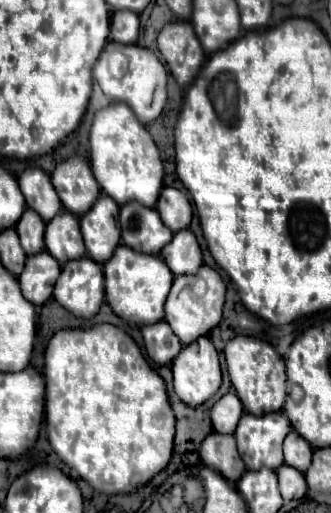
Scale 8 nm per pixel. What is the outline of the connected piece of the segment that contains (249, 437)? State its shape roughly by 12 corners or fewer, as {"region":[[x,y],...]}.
{"region":[[244,414],[234,438],[248,470],[284,464],[286,414]]}

